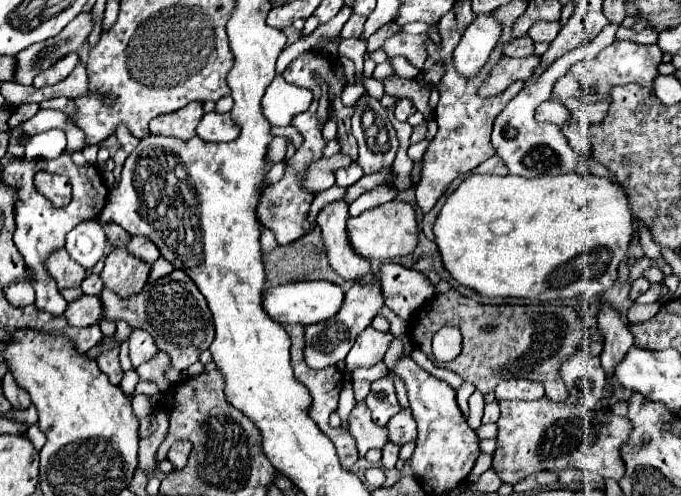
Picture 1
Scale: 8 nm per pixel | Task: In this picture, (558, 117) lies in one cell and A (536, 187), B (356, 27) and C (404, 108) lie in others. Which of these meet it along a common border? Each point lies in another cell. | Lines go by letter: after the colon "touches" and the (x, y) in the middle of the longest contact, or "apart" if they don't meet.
A: apart
B: apart
C: apart

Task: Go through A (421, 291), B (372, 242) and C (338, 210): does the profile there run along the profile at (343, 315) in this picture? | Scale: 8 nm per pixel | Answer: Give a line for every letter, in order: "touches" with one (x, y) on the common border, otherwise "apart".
A: touches (380, 291)
B: apart
C: touches (364, 284)

